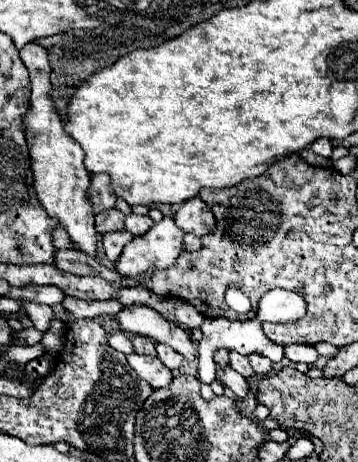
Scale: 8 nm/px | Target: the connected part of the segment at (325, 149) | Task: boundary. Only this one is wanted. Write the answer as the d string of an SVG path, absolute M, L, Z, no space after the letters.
M326 137L316 139L316 141L310 145L310 149L312 149L314 153L318 153L318 155L326 157L326 159L332 159L332 145L330 145L330 141L328 141Z

